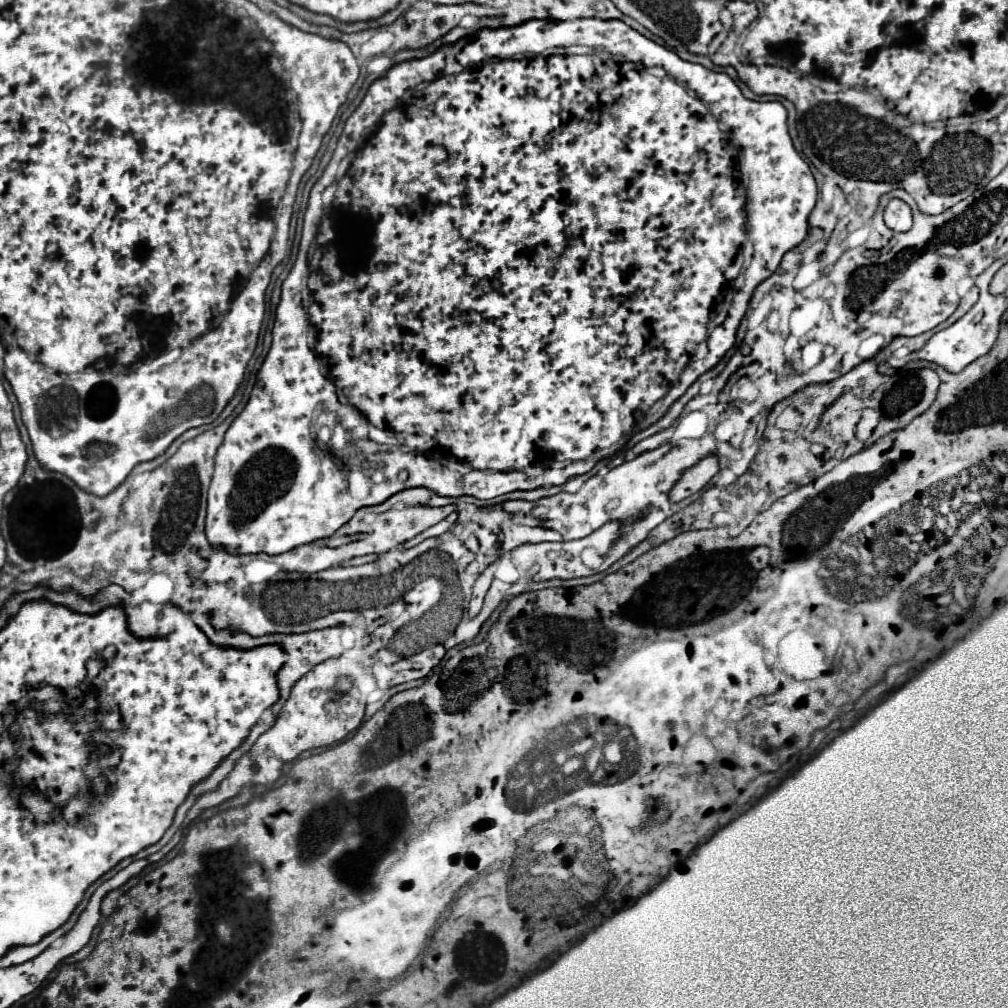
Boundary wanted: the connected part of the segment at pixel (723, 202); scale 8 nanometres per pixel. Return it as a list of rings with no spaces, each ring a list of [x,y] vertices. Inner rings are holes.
[[[581,18],[581,20],[569,20],[569,22],[553,22],[553,20],[529,20],[529,22],[525,22],[525,24],[521,24],[521,26],[515,26],[515,28],[497,28],[497,30],[489,30],[489,28],[485,28],[485,30],[481,30],[481,32],[477,32],[477,34],[475,34],[475,36],[471,36],[471,38],[467,38],[467,44],[465,44],[465,48],[463,48],[463,50],[461,50],[461,54],[459,54],[459,64],[463,64],[463,66],[465,66],[465,70],[463,70],[463,72],[461,72],[461,74],[455,74],[455,76],[443,76],[443,68],[445,68],[445,50],[447,50],[447,48],[439,48],[439,50],[437,50],[437,52],[435,52],[435,54],[431,54],[431,56],[427,56],[427,58],[423,58],[423,60],[411,60],[411,62],[401,62],[401,64],[395,64],[395,66],[393,66],[393,68],[391,68],[391,70],[389,70],[389,72],[387,72],[387,74],[385,74],[385,76],[383,76],[383,78],[379,78],[379,80],[375,80],[375,82],[373,82],[373,84],[371,84],[371,86],[369,86],[369,90],[367,90],[367,94],[365,94],[365,98],[363,98],[363,102],[361,102],[361,104],[359,104],[359,108],[357,108],[357,110],[355,110],[355,112],[353,112],[353,114],[351,114],[351,116],[349,116],[349,118],[347,118],[347,122],[345,122],[345,128],[343,128],[343,134],[341,134],[341,138],[339,138],[339,142],[337,142],[337,148],[335,148],[335,152],[333,152],[333,156],[331,156],[331,162],[329,162],[329,166],[327,166],[327,168],[325,168],[325,172],[323,172],[323,176],[321,176],[321,178],[319,178],[319,180],[317,180],[317,184],[315,184],[315,186],[313,186],[313,190],[311,190],[311,196],[309,196],[309,206],[307,206],[307,212],[305,212],[305,222],[303,222],[303,238],[301,238],[301,244],[299,244],[299,256],[297,256],[297,260],[295,260],[295,266],[293,266],[293,268],[291,268],[291,272],[289,272],[289,276],[287,276],[287,278],[285,278],[285,282],[283,282],[283,288],[281,288],[281,290],[283,290],[283,292],[281,292],[281,302],[279,302],[279,306],[277,306],[277,314],[275,314],[275,326],[273,326],[273,344],[271,344],[271,350],[269,350],[269,354],[267,354],[267,358],[265,358],[265,362],[263,362],[263,366],[261,366],[261,370],[259,370],[259,374],[257,374],[257,376],[259,376],[259,380],[261,380],[261,382],[263,382],[263,390],[253,390],[253,392],[251,392],[251,398],[249,398],[249,402],[247,402],[247,406],[245,406],[245,408],[243,408],[243,412],[241,412],[241,414],[239,414],[239,416],[237,416],[237,418],[235,418],[235,420],[233,420],[233,424],[231,424],[231,426],[229,426],[229,430],[227,430],[227,432],[225,432],[225,440],[223,440],[223,444],[221,444],[221,446],[219,446],[219,450],[217,450],[217,452],[216,452],[216,455],[215,455],[215,472],[213,472],[213,480],[211,480],[211,486],[209,486],[209,498],[207,498],[207,518],[205,518],[205,536],[207,536],[207,540],[209,540],[209,544],[211,544],[211,546],[215,546],[215,548],[225,548],[225,550],[227,550],[227,552],[229,552],[229,554],[259,554],[259,552],[265,552],[265,554],[271,554],[271,556],[273,556],[273,554],[283,554],[283,552],[289,552],[289,550],[293,550],[293,548],[297,548],[297,546],[301,546],[301,544],[309,544],[309,542],[313,542],[313,540],[319,540],[319,538],[329,538],[329,536],[333,536],[333,534],[335,534],[335,532],[337,532],[337,530],[339,530],[339,528],[341,528],[341,526],[343,526],[343,524],[345,524],[345,522],[349,522],[349,520],[351,520],[351,516],[353,516],[353,514],[355,514],[355,510],[359,510],[359,508],[363,508],[363,506],[371,506],[371,504],[381,504],[381,502],[385,502],[385,500],[387,500],[387,498],[389,498],[389,496],[393,496],[393,494],[397,494],[397,492],[401,492],[401,490],[407,490],[407,488],[415,488],[415,486],[425,486],[425,488],[429,488],[429,490],[433,490],[433,492],[435,492],[435,494],[439,494],[439,496],[451,496],[451,498],[457,498],[457,496],[475,496],[475,498],[479,498],[479,500],[489,500],[489,498],[495,498],[495,496],[501,496],[501,494],[507,494],[507,492],[513,492],[513,490],[533,490],[533,488],[539,488],[539,486],[545,486],[545,484],[555,484],[555,486],[557,486],[557,484],[563,484],[563,482],[567,482],[567,480],[569,480],[569,478],[571,478],[571,476],[577,476],[577,474],[585,474],[585,472],[589,472],[589,470],[591,470],[591,468],[593,468],[593,466],[595,466],[595,464],[597,464],[597,458],[593,458],[593,454],[595,454],[595,452],[597,452],[597,450],[603,450],[603,448],[611,448],[611,446],[613,446],[613,444],[617,444],[617,442],[619,442],[619,440],[621,440],[621,438],[625,438],[625,436],[631,436],[631,434],[633,434],[633,432],[637,432],[637,430],[639,430],[639,428],[641,428],[641,426],[643,426],[643,424],[645,424],[645,420],[647,420],[647,414],[649,414],[649,412],[651,412],[651,408],[653,408],[653,406],[655,406],[655,404],[657,404],[657,412],[655,412],[655,420],[657,420],[657,418],[659,418],[659,416],[663,416],[663,414],[665,414],[665,412],[667,412],[667,408],[669,408],[669,406],[671,406],[671,404],[673,404],[673,402],[675,402],[675,400],[677,400],[677,398],[679,398],[679,396],[683,396],[683,394],[685,394],[685,392],[687,392],[687,388],[689,388],[689,386],[691,386],[691,384],[693,384],[693,382],[695,382],[695,380],[697,380],[697,378],[699,378],[699,376],[701,376],[701,374],[703,374],[703,372],[707,372],[707,370],[711,370],[711,368],[713,368],[713,366],[717,366],[717,362],[719,362],[719,360],[721,360],[721,358],[723,358],[723,356],[725,356],[725,354],[727,354],[727,350],[731,350],[731,346],[733,346],[733,344],[735,344],[735,332],[737,332],[737,328],[739,328],[739,322],[741,322],[741,318],[743,318],[743,316],[745,316],[745,312],[747,312],[747,306],[749,306],[749,300],[751,300],[751,296],[753,296],[753,290],[755,290],[755,288],[757,288],[757,286],[759,286],[759,284],[761,284],[761,282],[763,282],[763,280],[765,280],[765,278],[769,278],[769,276],[771,276],[771,274],[773,274],[773,272],[775,272],[775,270],[777,270],[777,268],[779,268],[779,264],[781,264],[781,258],[783,258],[783,254],[785,254],[785,252],[789,252],[789,250],[791,250],[791,248],[795,248],[795,246],[797,246],[797,244],[801,244],[801,242],[803,242],[803,238],[805,238],[805,236],[807,236],[807,228],[809,228],[809,226],[807,226],[807,218],[809,218],[809,214],[811,214],[811,210],[813,210],[813,208],[815,208],[815,202],[817,202],[817,186],[815,186],[815,178],[813,178],[813,174],[811,174],[811,168],[809,168],[809,164],[807,164],[807,162],[805,162],[805,160],[803,160],[803,158],[801,158],[801,156],[799,156],[799,152],[797,152],[797,150],[795,150],[795,146],[793,146],[793,140],[791,140],[791,136],[789,136],[789,128],[787,128],[787,110],[785,110],[785,106],[783,106],[783,104],[779,104],[779,102],[753,102],[753,100],[749,100],[749,106],[747,106],[747,98],[745,98],[745,96],[743,96],[743,94],[741,94],[741,90],[739,90],[739,88],[737,88],[737,84],[735,84],[735,82],[733,82],[733,80],[731,80],[731,78],[729,78],[729,76],[727,76],[727,74],[719,74],[719,72],[713,72],[713,70],[707,70],[707,68],[705,68],[705,66],[701,66],[701,64],[693,64],[693,62],[685,62],[685,60],[681,60],[681,58],[679,58],[679,56],[677,56],[677,54],[675,54],[675,52],[671,52],[671,50],[669,50],[669,48],[665,48],[665,46],[659,46],[659,44],[655,44],[655,42],[653,42],[653,40],[649,40],[649,38],[645,38],[645,36],[643,36],[643,34],[639,34],[639,32],[635,32],[635,30],[633,30],[633,28],[629,28],[629,26],[627,26],[627,24],[625,24],[625,22],[621,22],[621,20],[599,20],[599,18]],[[575,44],[577,44],[577,46],[589,46],[589,48],[593,48],[593,50],[596,50],[596,52],[601,52],[601,53],[603,53],[603,58],[601,58],[601,56],[599,56],[599,54],[583,54],[583,56],[561,56],[561,54],[551,54],[551,56],[543,56],[543,52],[545,52],[545,50],[551,50],[551,48],[569,48],[569,46],[575,46]],[[349,152],[351,152],[351,164],[349,164],[349,168],[347,168],[347,172],[345,172],[345,176],[343,176],[343,178],[341,178],[341,180],[339,180],[339,182],[337,182],[337,190],[335,190],[335,200],[333,200],[333,206],[331,206],[331,210],[329,210],[329,220],[331,220],[331,226],[343,226],[343,230],[331,230],[331,232],[321,232],[321,230],[319,230],[319,240],[317,240],[317,252],[313,252],[313,256],[311,256],[311,258],[307,258],[307,252],[309,252],[309,246],[311,246],[311,242],[313,242],[313,238],[315,238],[315,234],[317,234],[317,226],[319,226],[319,220],[321,220],[321,216],[323,216],[323,202],[321,202],[321,194],[323,194],[323,190],[325,190],[325,188],[327,188],[327,186],[331,186],[331,184],[333,184],[333,182],[335,182],[335,176],[337,176],[337,168],[339,168],[339,162],[341,162],[341,160],[343,160],[343,158],[345,158],[345,156],[347,156],[347,154],[349,154]],[[741,266],[743,266],[743,267],[742,267],[742,272],[741,272],[741,273],[742,273],[742,276],[743,276],[743,273],[744,273],[744,271],[745,271],[745,284],[743,284],[743,288],[741,288],[741,292],[737,292],[737,290],[739,290],[739,284],[741,284],[741,278],[739,278],[739,276],[741,276],[741,274],[739,274],[739,268],[741,268]],[[307,276],[309,276],[309,280],[307,280],[307,286],[309,286],[309,294],[311,294],[311,302],[309,302],[309,308],[307,308],[307,312],[305,312],[305,306],[303,306],[303,282],[305,282],[305,278],[307,278]],[[381,300],[385,300],[385,308],[389,308],[389,316],[381,316],[381,324],[385,324],[385,344],[381,344],[381,348],[379,348],[379,350],[373,350],[373,348],[371,348],[371,346],[373,346],[373,342],[377,342],[377,340],[373,340],[373,334],[371,334],[371,332],[373,332],[373,322],[371,322],[371,320],[377,320],[377,318],[373,318],[373,316],[371,316],[371,314],[373,314],[373,310],[371,310],[371,306],[377,306],[377,304],[379,304],[379,306],[381,306]],[[311,329],[313,329],[313,330],[315,330],[315,352],[317,352],[317,354],[319,354],[319,358],[321,358],[321,360],[323,360],[323,364],[325,364],[325,366],[327,366],[327,376],[329,376],[329,378],[331,378],[331,379],[328,379],[328,378],[327,378],[327,376],[326,376],[326,375],[324,375],[324,374],[323,374],[323,373],[322,373],[322,371],[321,371],[321,369],[320,369],[320,363],[319,363],[319,359],[318,359],[318,357],[317,357],[317,354],[315,354],[315,352],[313,352],[313,348],[311,348],[311,346],[309,346],[309,335],[310,335],[310,334],[311,334],[311,333],[310,333],[310,331],[311,331]],[[705,342],[707,342],[707,354],[705,354],[705,352],[701,352],[701,348],[703,348],[703,346],[701,346],[701,344],[705,344]],[[336,386],[337,386],[337,388],[341,388],[341,390],[343,390],[343,394],[345,394],[345,396],[344,396],[344,395],[338,395],[338,391],[337,391],[337,389],[336,389]],[[315,446],[318,446],[318,447],[319,447],[319,448],[320,448],[320,449],[321,449],[321,450],[322,450],[322,451],[325,451],[325,452],[327,452],[327,451],[329,451],[329,452],[330,452],[330,453],[331,453],[331,454],[332,454],[332,456],[333,456],[333,457],[334,457],[334,458],[336,458],[336,459],[342,459],[342,460],[343,460],[343,461],[344,461],[344,462],[345,462],[345,468],[347,468],[347,469],[348,469],[348,471],[349,471],[349,472],[351,472],[351,473],[347,473],[347,482],[348,482],[348,489],[347,489],[347,484],[343,484],[343,472],[341,472],[341,470],[339,470],[339,468],[337,468],[337,466],[335,466],[335,464],[321,464],[321,454],[319,454],[319,452],[317,452],[317,448],[315,448]],[[441,456],[445,456],[445,458],[449,458],[449,460],[457,460],[457,462],[461,462],[461,463],[460,463],[460,464],[459,464],[459,465],[461,465],[461,467],[460,467],[460,468],[459,468],[459,466],[456,466],[456,467],[458,467],[458,472],[457,472],[457,469],[456,469],[456,471],[454,471],[454,470],[451,470],[451,469],[449,469],[449,468],[448,468],[448,467],[445,467],[445,466],[442,466],[442,465],[441,465],[441,464],[439,464],[439,462],[438,462],[438,461],[436,461],[436,460],[439,460],[439,458],[441,458]],[[527,466],[543,466],[543,468],[547,468],[547,470],[535,470],[535,468],[529,468],[529,470],[523,470],[523,468],[527,468]],[[406,474],[409,474],[409,476],[407,476],[407,480],[399,480],[399,476],[400,476],[400,475],[406,475]]]

